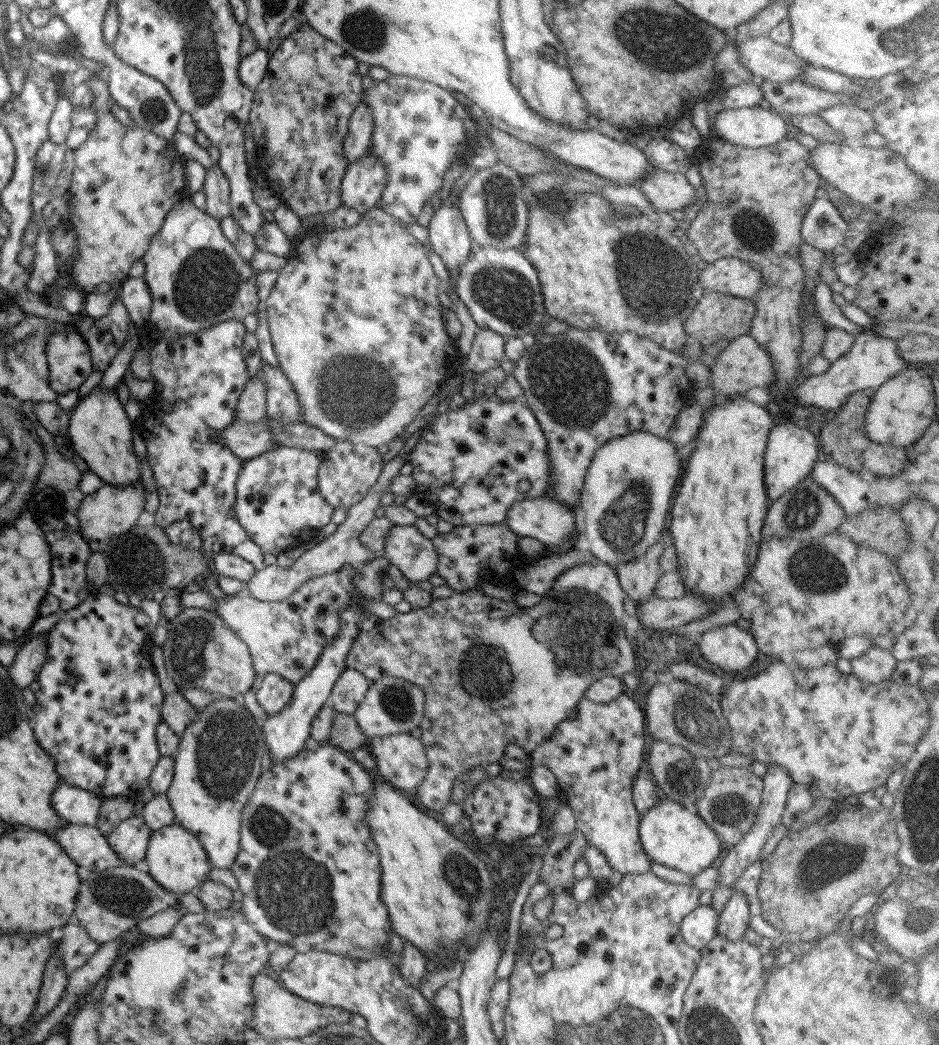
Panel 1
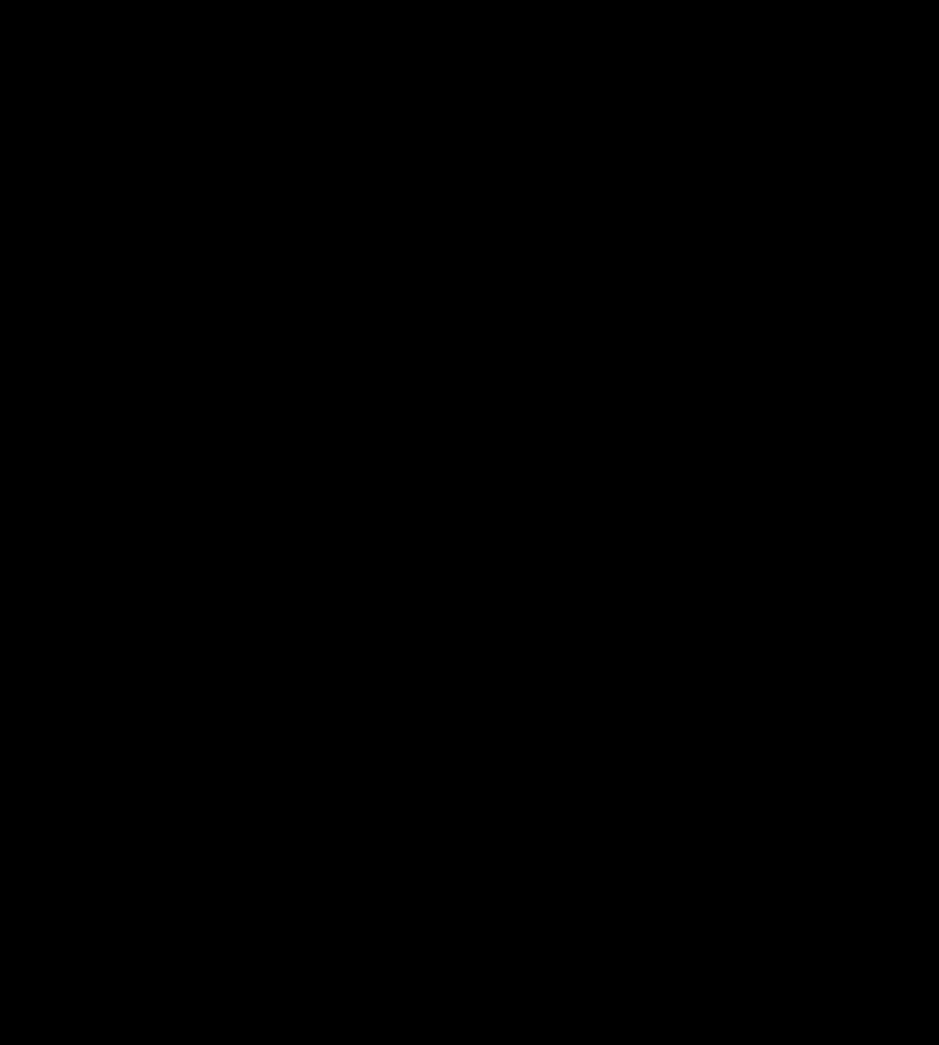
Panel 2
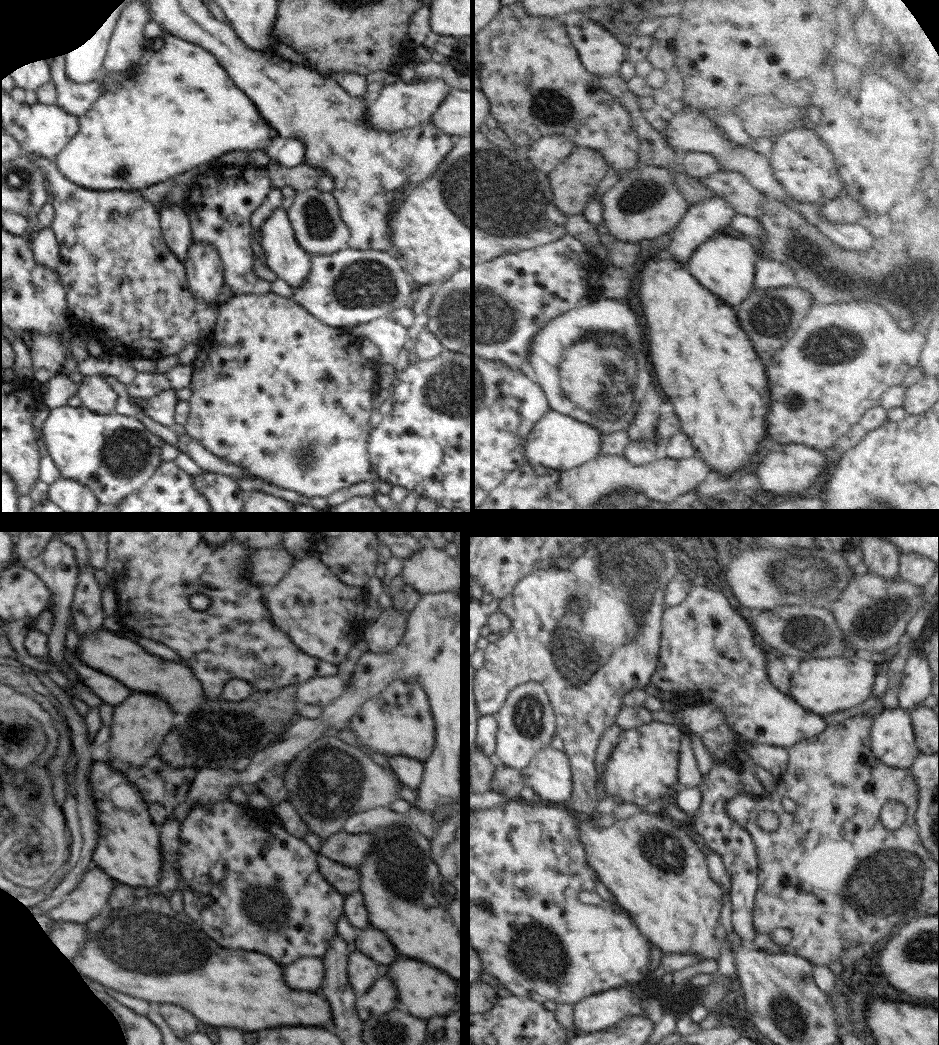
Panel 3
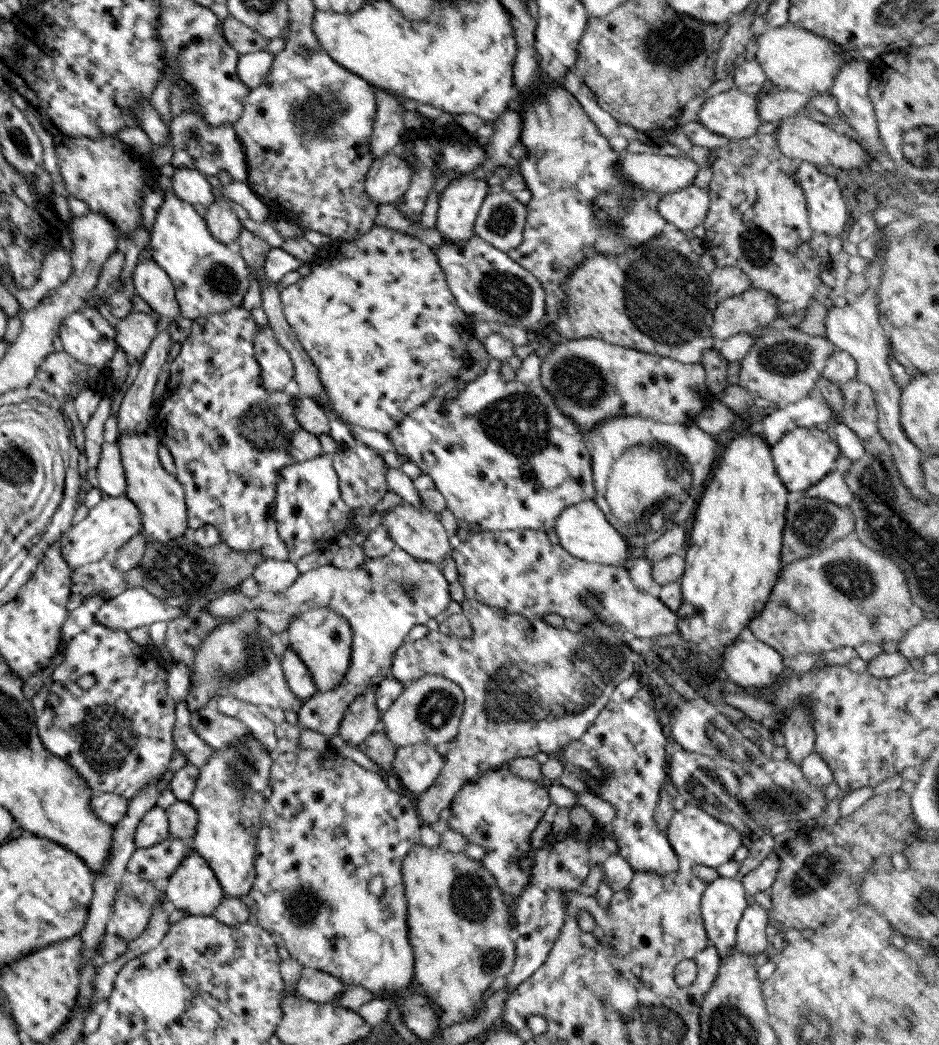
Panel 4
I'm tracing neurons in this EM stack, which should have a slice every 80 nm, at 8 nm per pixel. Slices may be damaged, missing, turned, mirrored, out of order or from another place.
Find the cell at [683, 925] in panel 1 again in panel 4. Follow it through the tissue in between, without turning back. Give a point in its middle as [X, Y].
[724, 903]

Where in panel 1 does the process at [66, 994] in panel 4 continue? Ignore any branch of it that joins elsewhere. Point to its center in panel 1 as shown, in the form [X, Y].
[10, 968]

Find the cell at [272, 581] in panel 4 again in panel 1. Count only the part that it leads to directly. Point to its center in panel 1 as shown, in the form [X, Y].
[225, 564]

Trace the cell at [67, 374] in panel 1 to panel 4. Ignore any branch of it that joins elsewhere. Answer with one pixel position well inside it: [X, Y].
[90, 337]

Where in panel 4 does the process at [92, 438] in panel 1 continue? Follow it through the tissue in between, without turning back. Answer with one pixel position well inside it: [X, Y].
[163, 505]

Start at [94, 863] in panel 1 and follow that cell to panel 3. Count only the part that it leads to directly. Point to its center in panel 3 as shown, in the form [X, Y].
[379, 1002]

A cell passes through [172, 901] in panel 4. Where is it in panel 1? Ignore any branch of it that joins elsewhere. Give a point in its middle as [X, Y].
[177, 861]

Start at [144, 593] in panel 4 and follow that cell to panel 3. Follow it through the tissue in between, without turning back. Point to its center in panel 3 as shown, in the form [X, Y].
[432, 652]

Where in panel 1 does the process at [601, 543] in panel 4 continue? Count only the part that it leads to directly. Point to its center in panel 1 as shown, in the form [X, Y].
[550, 521]

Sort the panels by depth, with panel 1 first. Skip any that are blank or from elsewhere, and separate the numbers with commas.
1, 3, 4

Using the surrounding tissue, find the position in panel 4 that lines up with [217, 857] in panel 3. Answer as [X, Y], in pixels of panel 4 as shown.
[92, 670]

